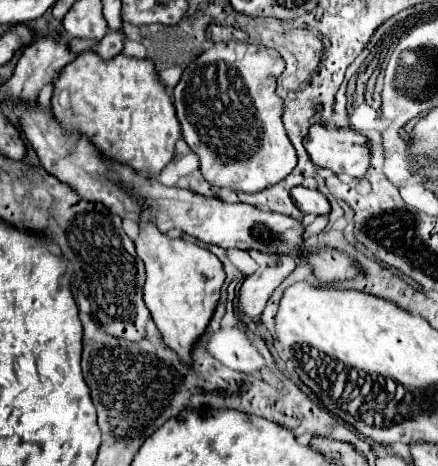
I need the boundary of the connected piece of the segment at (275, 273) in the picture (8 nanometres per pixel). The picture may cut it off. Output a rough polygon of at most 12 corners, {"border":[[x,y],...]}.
{"border":[[250,253],[258,269],[240,287],[240,311],[256,319],[294,271],[294,257]]}

